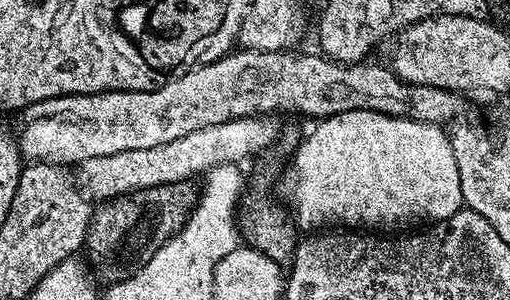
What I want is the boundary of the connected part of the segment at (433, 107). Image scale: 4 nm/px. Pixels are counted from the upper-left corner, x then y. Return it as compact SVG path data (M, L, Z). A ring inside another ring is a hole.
M236 50L233 56L224 56L221 60L212 60L209 64L204 64L201 68L189 67L189 72L181 71L177 80L172 80L169 84L161 83L154 90L149 92L95 92L93 96L59 96L49 100L39 100L36 104L29 104L27 108L19 113L20 116L20 136L18 132L18 143L20 146L21 157L28 162L39 162L42 164L59 164L61 166L78 166L83 160L98 158L106 154L122 154L122 150L150 150L150 146L166 146L166 142L174 142L174 138L182 138L194 130L202 130L206 126L221 124L227 120L237 120L243 116L255 116L257 114L275 113L275 108L292 108L301 112L304 116L316 116L323 118L326 116L337 116L343 112L353 112L354 110L366 110L367 112L381 112L387 116L402 116L409 120L423 120L425 122L440 122L444 116L444 103L450 100L449 93L442 88L435 88L429 84L408 84L400 79L391 67L382 68L378 64L368 64L369 62L359 63L337 63L335 60L328 59L323 54L316 56L295 56L295 51L285 50L282 52L249 52L247 50Z

